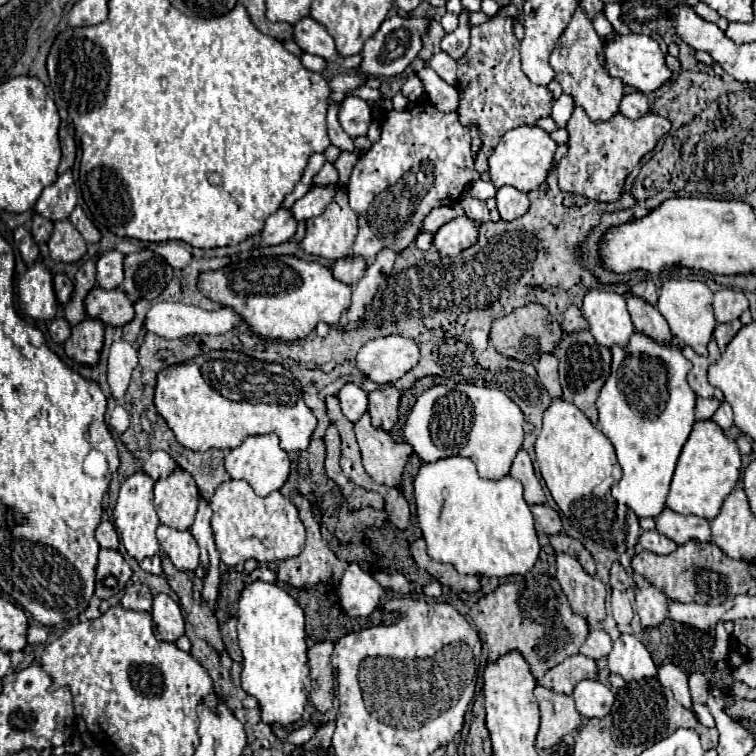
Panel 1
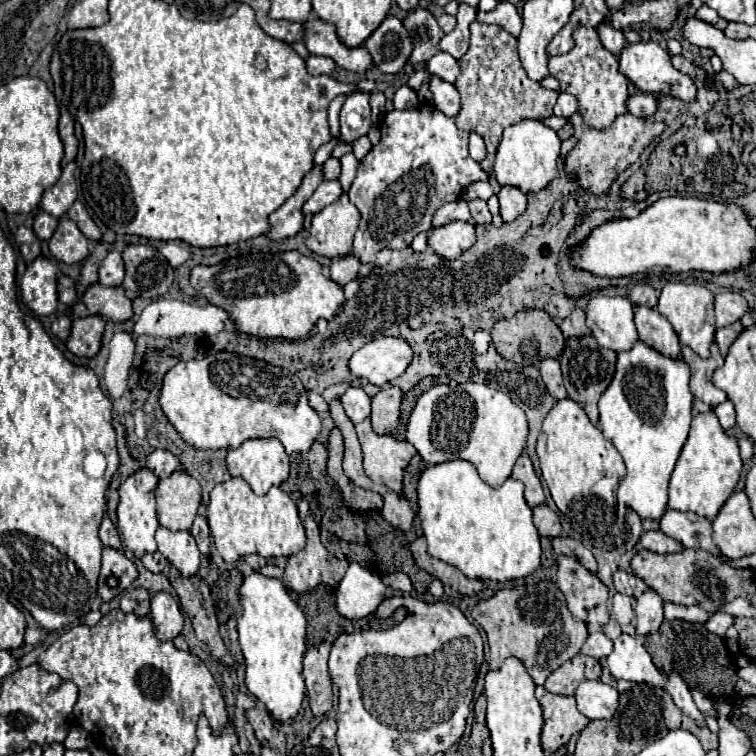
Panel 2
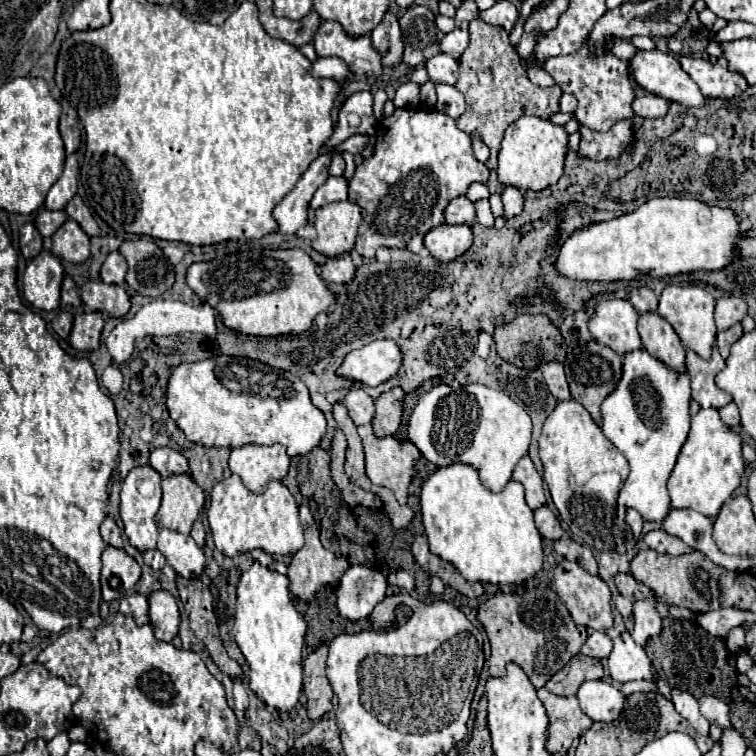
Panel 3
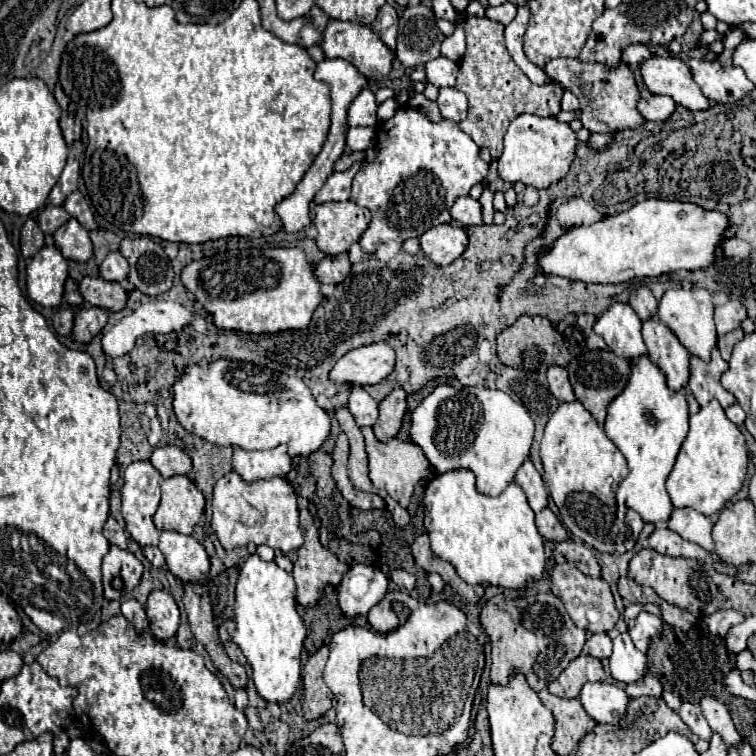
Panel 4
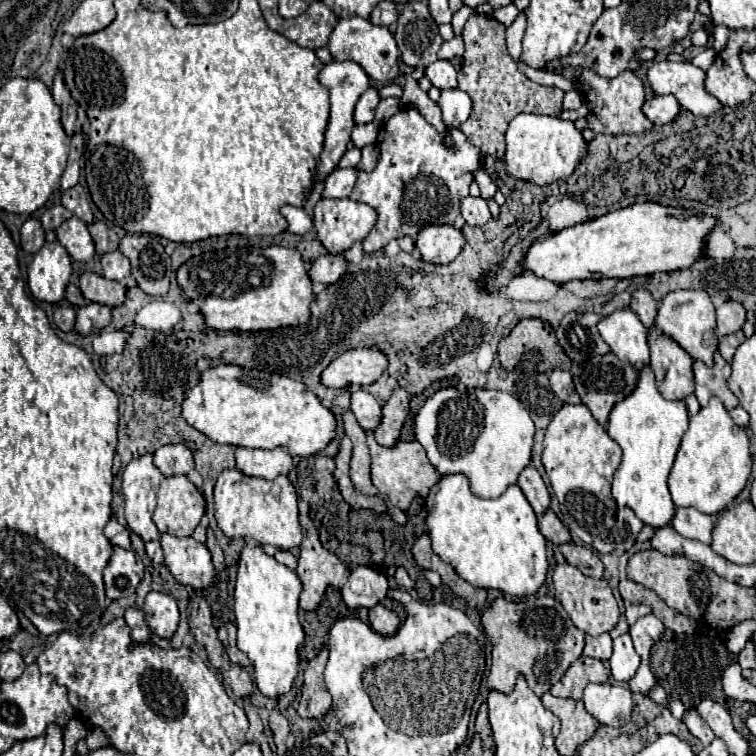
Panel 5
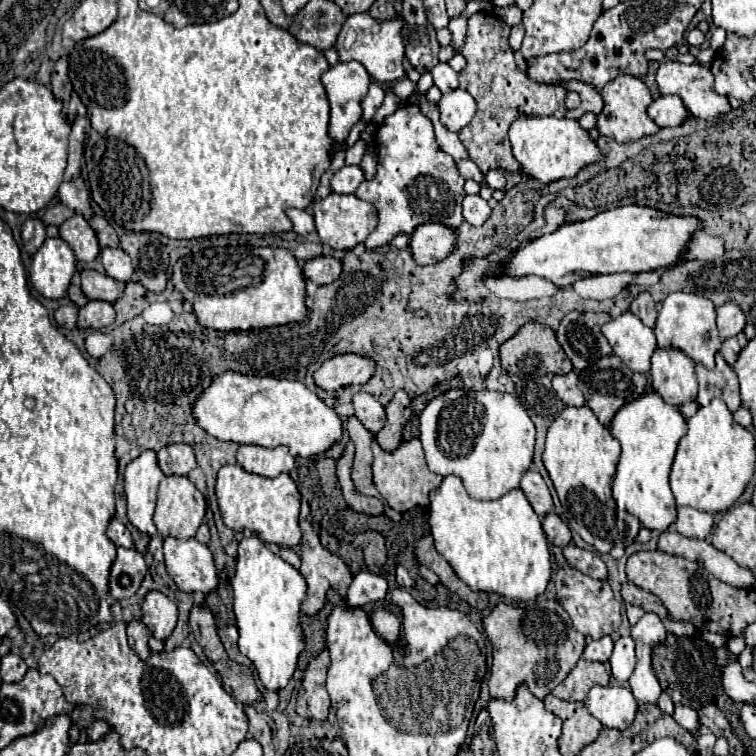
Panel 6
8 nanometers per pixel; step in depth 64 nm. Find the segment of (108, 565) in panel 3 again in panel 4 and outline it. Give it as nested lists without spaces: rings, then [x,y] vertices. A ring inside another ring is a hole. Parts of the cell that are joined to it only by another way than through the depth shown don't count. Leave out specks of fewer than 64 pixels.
[[[110,546],[102,562],[102,582],[106,600],[118,600],[132,594],[142,578],[142,562],[130,552]]]

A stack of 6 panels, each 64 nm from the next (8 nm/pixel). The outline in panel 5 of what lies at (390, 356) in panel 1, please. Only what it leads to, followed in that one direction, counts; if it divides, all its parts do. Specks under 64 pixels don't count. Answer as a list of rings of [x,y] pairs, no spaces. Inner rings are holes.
[[[356,348],[336,356],[336,360],[332,360],[328,368],[324,368],[320,380],[326,388],[342,388],[352,384],[366,386],[382,376],[386,364],[386,356],[380,350]]]

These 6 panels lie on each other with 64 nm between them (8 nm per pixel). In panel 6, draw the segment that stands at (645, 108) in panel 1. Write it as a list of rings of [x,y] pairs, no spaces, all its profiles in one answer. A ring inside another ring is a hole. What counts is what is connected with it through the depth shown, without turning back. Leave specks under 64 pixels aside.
[[[660,96],[650,104],[648,114],[662,128],[680,126],[690,116],[690,112],[684,108],[684,102],[678,96]]]

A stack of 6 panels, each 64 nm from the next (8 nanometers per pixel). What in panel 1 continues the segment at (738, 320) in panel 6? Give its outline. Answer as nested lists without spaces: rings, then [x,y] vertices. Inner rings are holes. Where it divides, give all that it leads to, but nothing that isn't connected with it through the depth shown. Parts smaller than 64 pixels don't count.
[[[720,290],[714,294],[714,314],[716,314],[716,322],[724,324],[724,322],[732,322],[736,318],[740,318],[740,314],[748,308],[748,300],[742,292],[738,290]]]

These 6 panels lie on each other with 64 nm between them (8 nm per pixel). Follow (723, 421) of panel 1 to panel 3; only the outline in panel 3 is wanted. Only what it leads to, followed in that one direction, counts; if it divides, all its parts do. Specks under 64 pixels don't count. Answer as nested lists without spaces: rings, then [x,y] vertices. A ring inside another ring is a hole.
[[[734,402],[726,404],[724,408],[720,408],[720,416],[722,420],[730,426],[730,428],[738,428],[740,426],[740,412],[738,412],[738,406]]]

